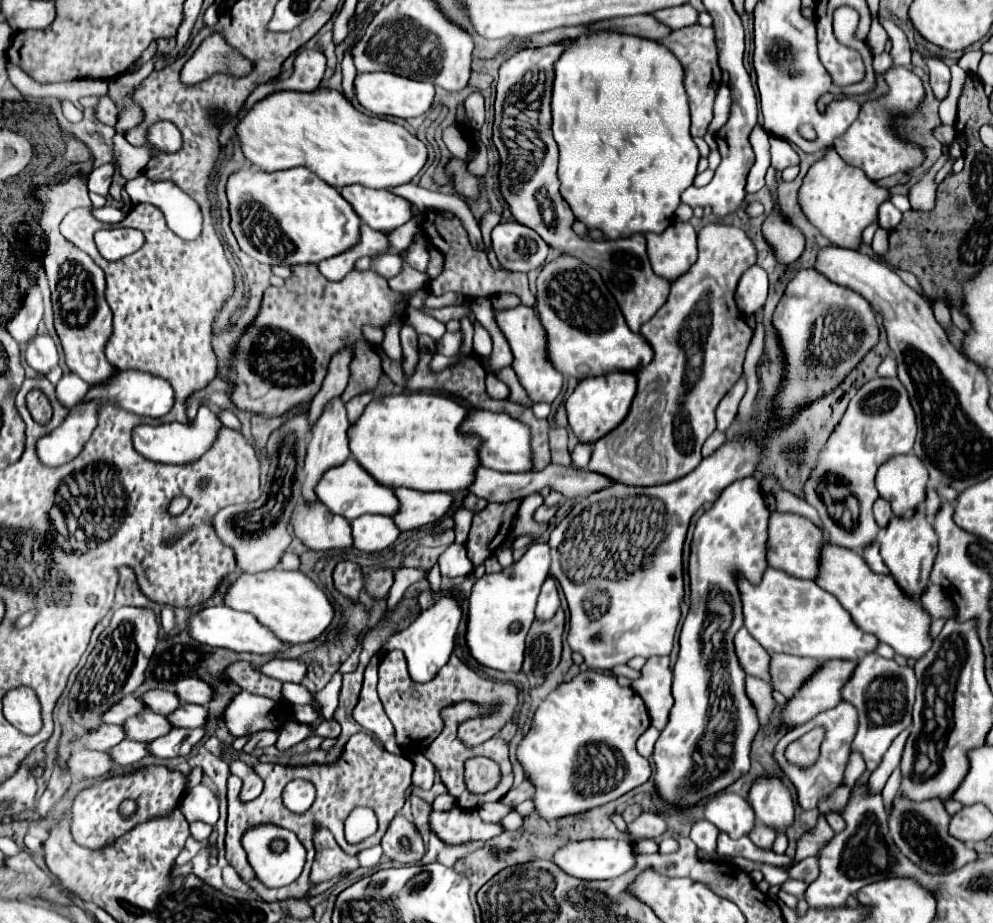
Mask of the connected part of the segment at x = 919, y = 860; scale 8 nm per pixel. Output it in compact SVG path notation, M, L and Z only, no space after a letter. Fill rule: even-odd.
M895 799L893 811L889 813L889 833L897 849L925 873L951 873L967 863L977 861L977 851L949 833L949 821L951 815L941 803L937 803L937 799L931 799L929 803L909 803L907 799Z

